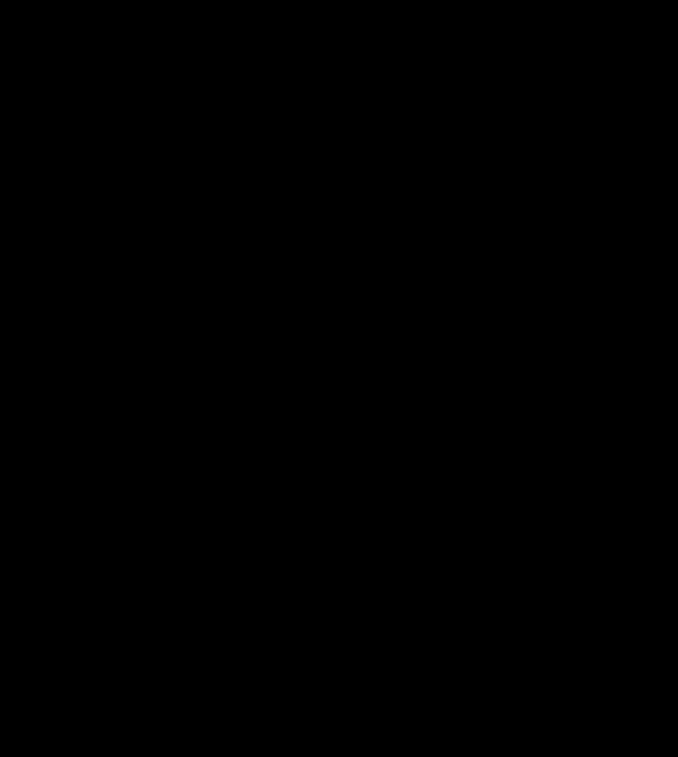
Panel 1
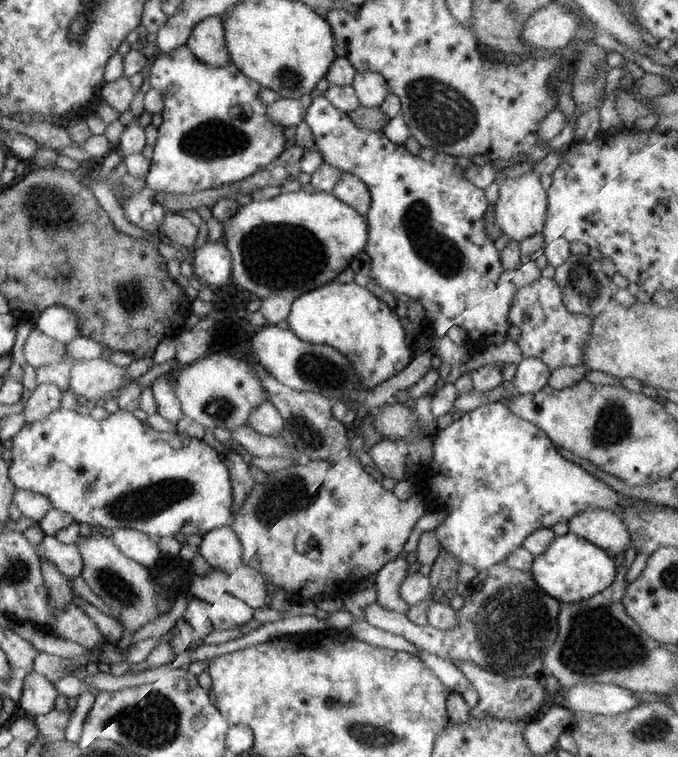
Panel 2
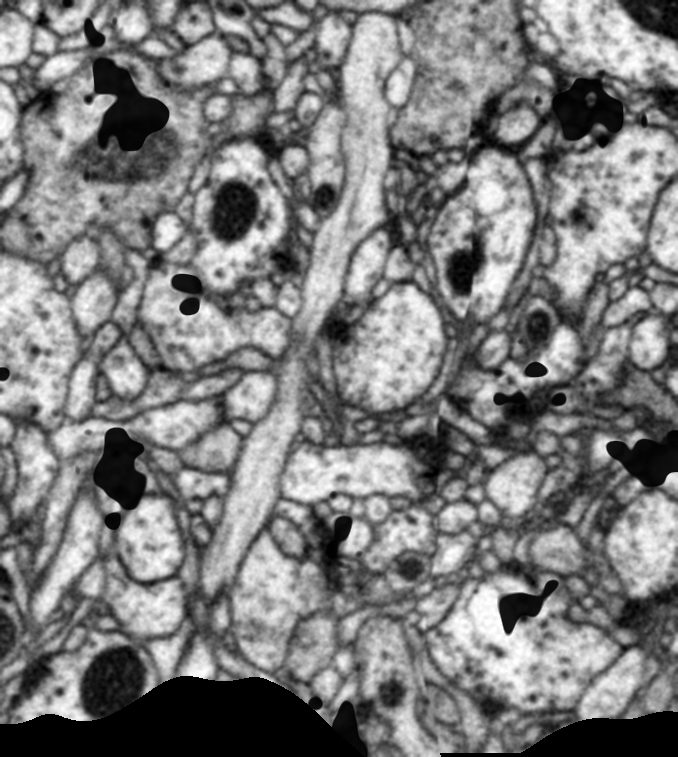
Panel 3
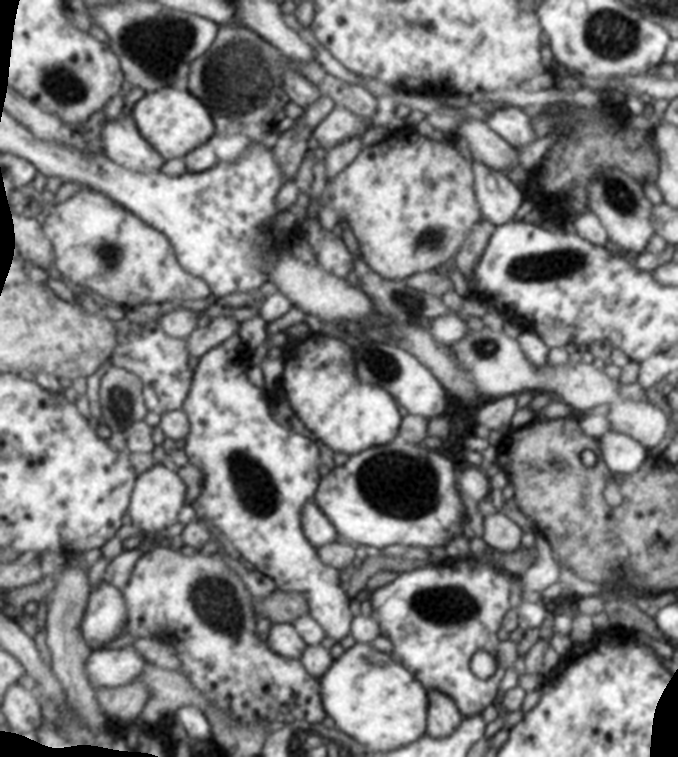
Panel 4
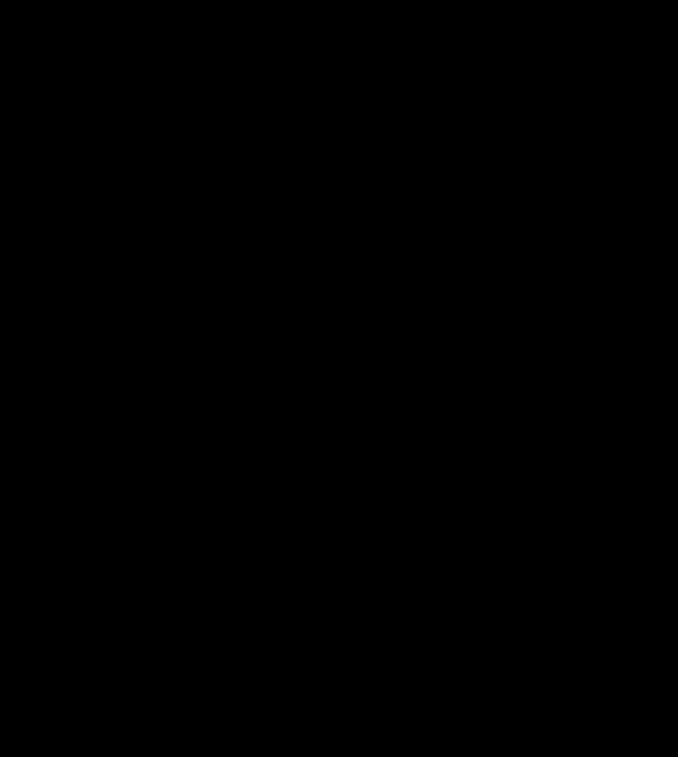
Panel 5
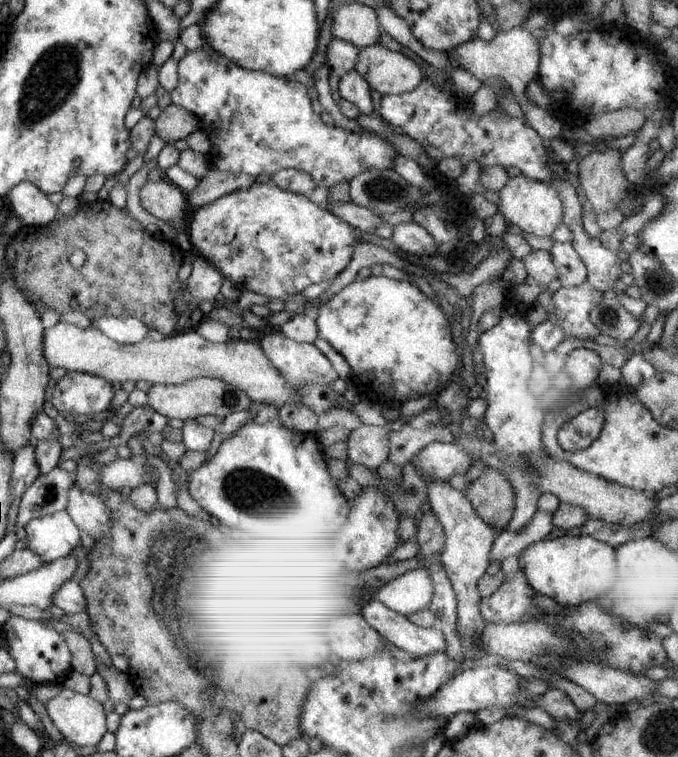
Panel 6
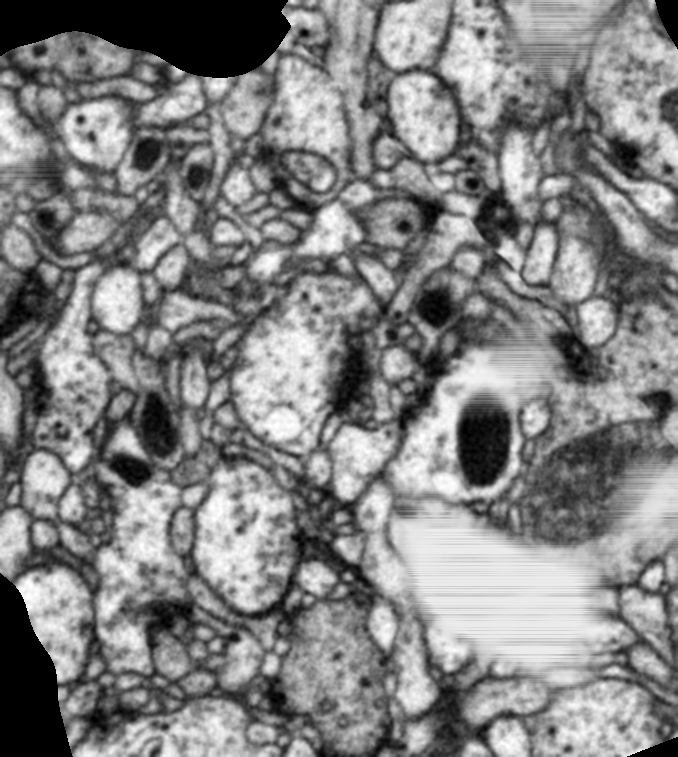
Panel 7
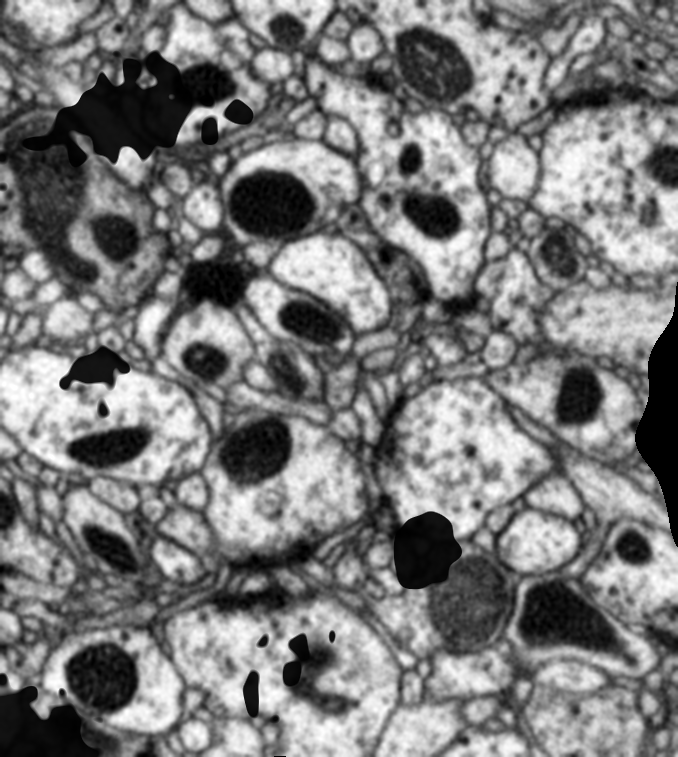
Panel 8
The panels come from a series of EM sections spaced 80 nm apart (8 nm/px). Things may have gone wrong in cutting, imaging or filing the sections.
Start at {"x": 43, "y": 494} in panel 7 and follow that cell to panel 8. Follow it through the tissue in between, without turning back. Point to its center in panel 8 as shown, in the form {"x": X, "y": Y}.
{"x": 366, "y": 44}

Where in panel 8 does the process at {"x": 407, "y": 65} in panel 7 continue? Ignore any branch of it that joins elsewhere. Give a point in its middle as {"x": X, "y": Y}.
{"x": 556, "y": 494}

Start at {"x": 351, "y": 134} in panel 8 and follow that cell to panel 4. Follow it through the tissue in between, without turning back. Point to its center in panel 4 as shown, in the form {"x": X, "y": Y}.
{"x": 320, "y": 531}

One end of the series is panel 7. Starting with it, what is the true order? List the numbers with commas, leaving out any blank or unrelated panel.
7, 6, 3, 4, 2, 8

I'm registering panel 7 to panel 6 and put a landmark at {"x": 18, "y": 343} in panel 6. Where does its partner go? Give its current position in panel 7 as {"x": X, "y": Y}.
{"x": 431, "y": 727}

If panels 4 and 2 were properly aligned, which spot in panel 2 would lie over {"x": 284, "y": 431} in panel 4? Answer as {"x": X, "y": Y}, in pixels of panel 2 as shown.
{"x": 402, "y": 291}

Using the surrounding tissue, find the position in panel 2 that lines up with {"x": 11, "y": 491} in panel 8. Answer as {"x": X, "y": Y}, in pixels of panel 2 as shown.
{"x": 36, "y": 551}

